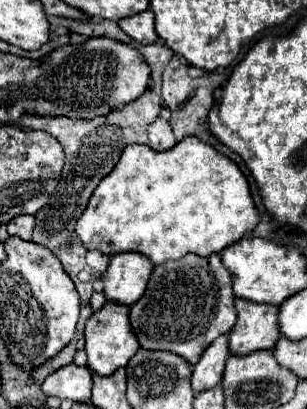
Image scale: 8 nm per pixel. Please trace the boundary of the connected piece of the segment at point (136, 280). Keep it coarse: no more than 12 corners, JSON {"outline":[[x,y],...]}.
{"outline":[[117,253],[103,273],[109,301],[131,305],[151,277],[139,253]]}

